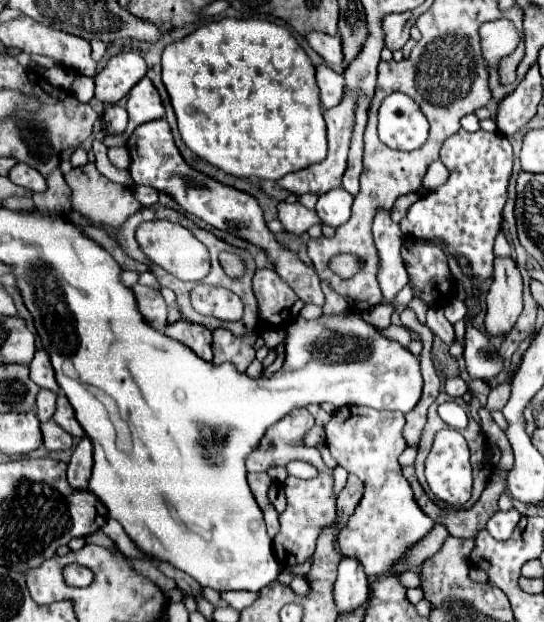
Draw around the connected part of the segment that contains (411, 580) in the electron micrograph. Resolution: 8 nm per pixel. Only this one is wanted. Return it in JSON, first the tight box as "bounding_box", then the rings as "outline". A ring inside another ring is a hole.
{"bounding_box":[400,571,421,588],"outline":[[[408,571],[400,576],[400,583],[406,588],[416,588],[421,583],[421,574],[419,571]]]}

